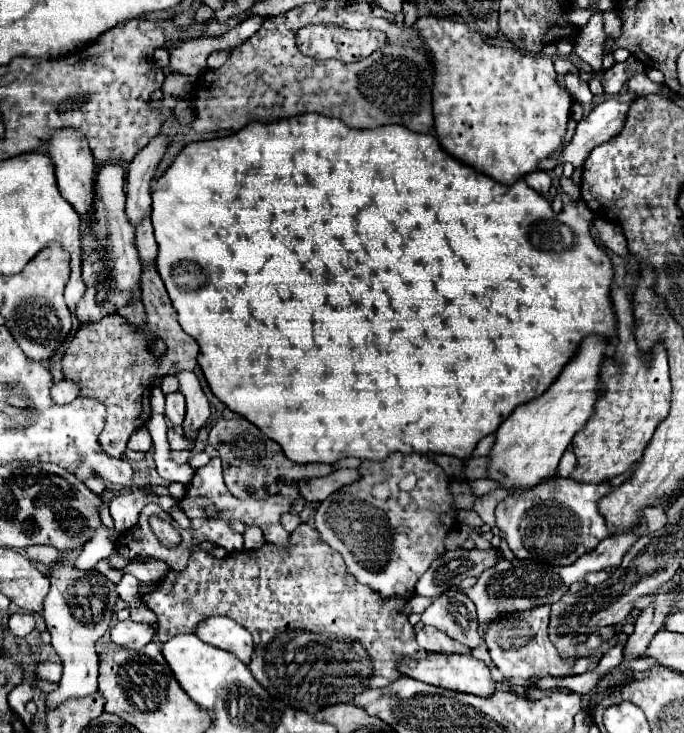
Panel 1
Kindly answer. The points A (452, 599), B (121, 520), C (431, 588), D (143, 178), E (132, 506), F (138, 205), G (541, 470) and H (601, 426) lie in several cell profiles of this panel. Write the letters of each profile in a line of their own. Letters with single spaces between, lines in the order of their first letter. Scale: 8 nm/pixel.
A
B E
C
D F
G
H

